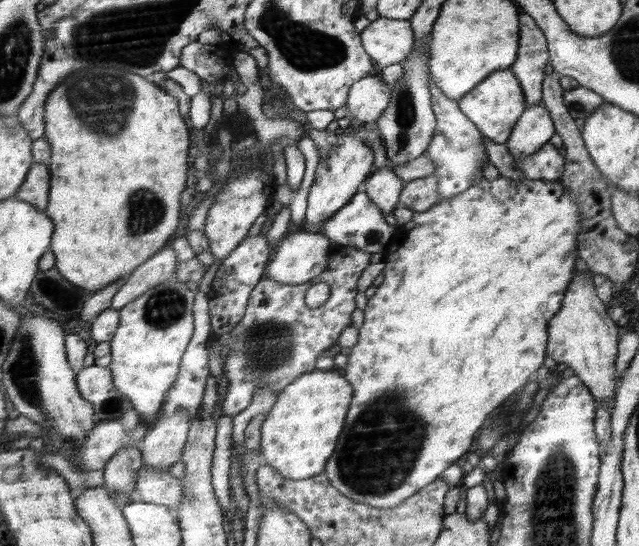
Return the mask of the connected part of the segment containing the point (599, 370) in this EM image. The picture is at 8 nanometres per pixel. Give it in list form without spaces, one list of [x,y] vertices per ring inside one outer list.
[[[576,271],[576,276],[572,278],[572,282],[568,285],[568,294],[564,294],[560,312],[556,313],[556,318],[552,320],[552,326],[548,326],[548,347],[547,356],[556,361],[557,364],[563,363],[568,365],[574,371],[574,376],[582,378],[588,388],[591,388],[592,394],[595,396],[596,405],[608,404],[609,410],[612,412],[614,399],[614,360],[619,350],[618,346],[618,326],[614,320],[608,318],[606,314],[606,306],[602,304],[602,300],[596,296],[594,286],[592,286],[592,278],[588,272]]]

